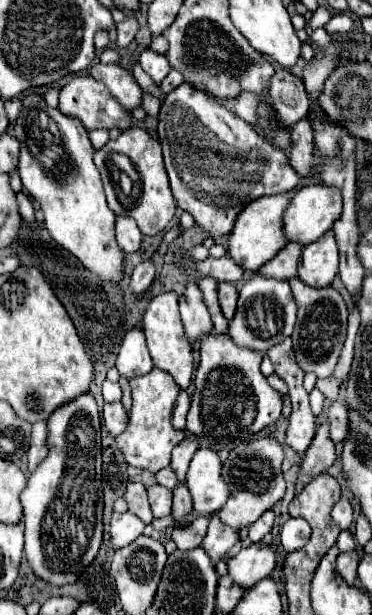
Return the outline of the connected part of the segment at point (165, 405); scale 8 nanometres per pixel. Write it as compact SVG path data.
M152 368L148 374L132 378L130 386L134 400L130 410L130 422L128 428L116 438L116 444L130 466L156 472L170 464L172 448L184 440L184 432L172 428L170 424L172 406L180 388L172 382L172 376L164 374L160 368Z

